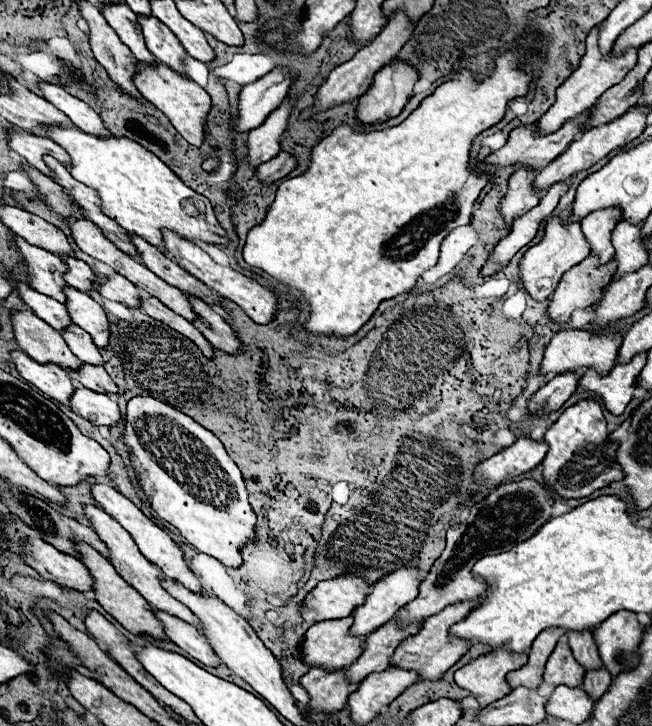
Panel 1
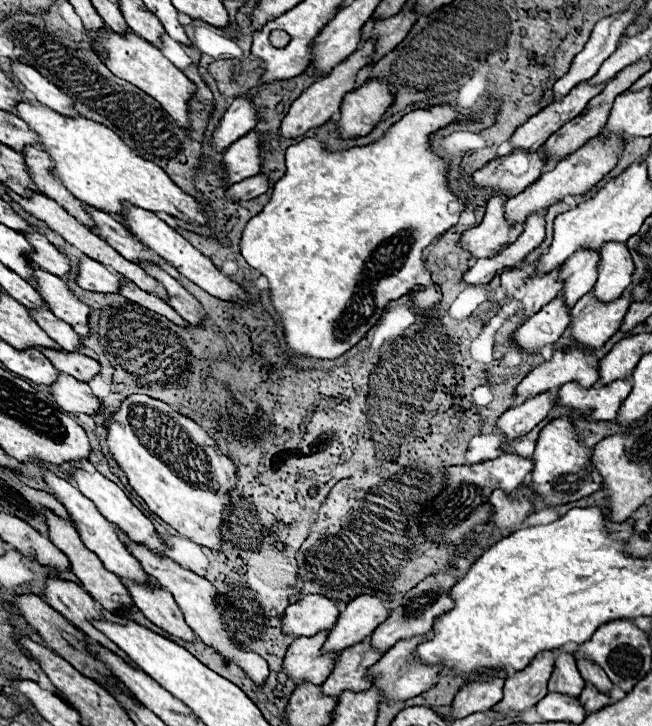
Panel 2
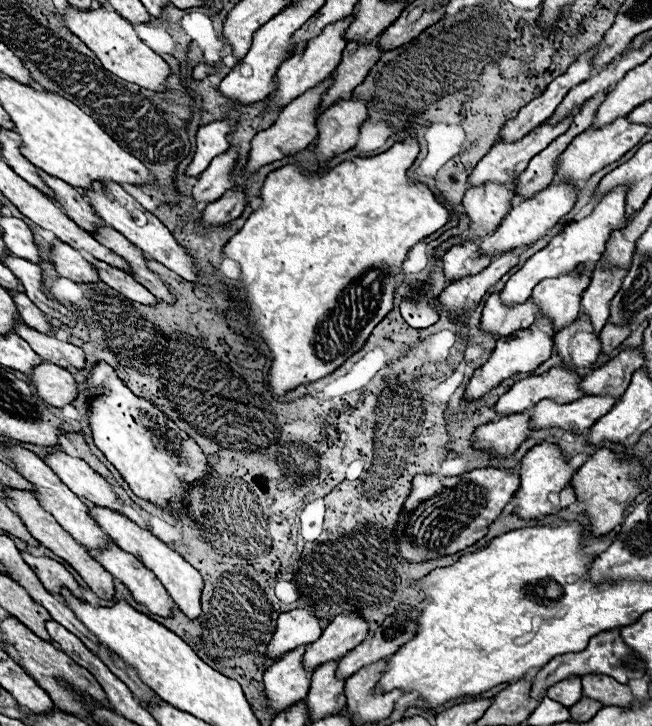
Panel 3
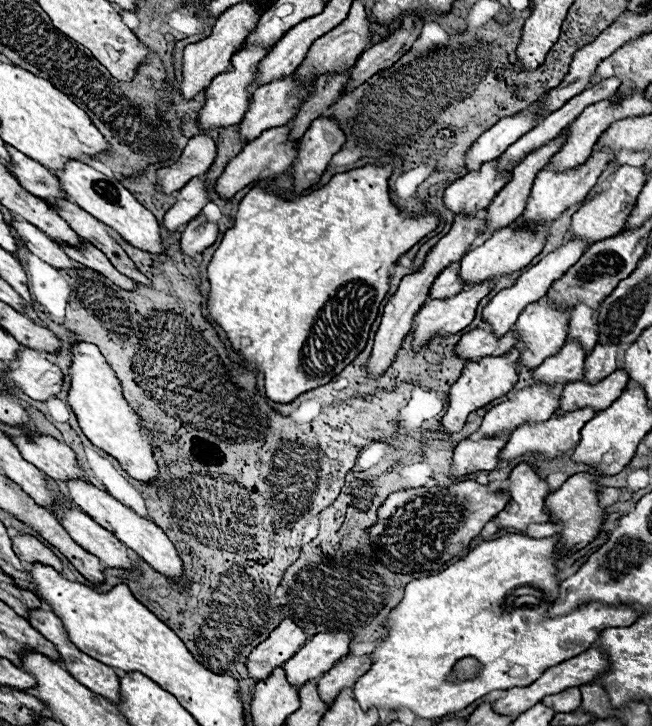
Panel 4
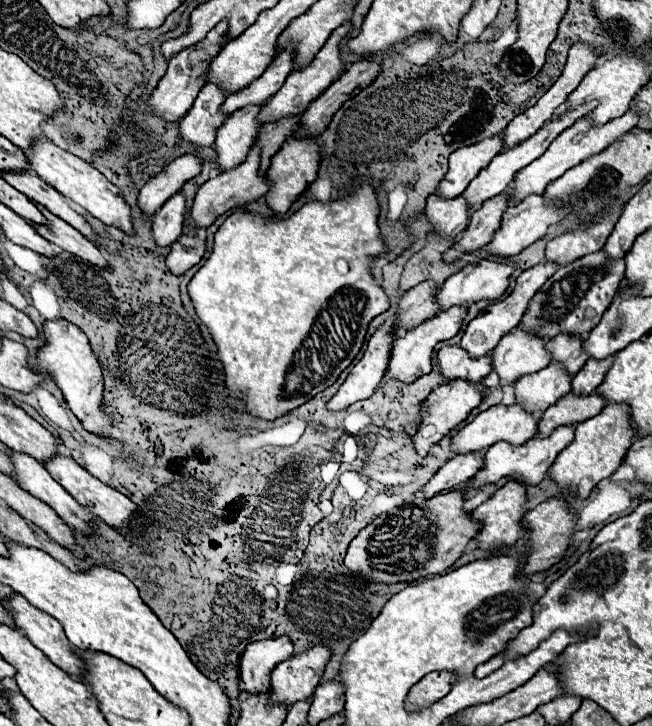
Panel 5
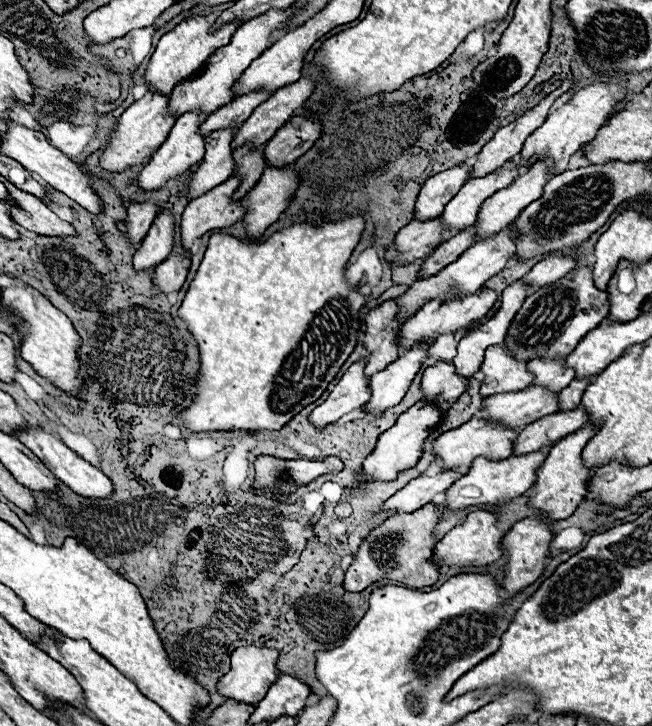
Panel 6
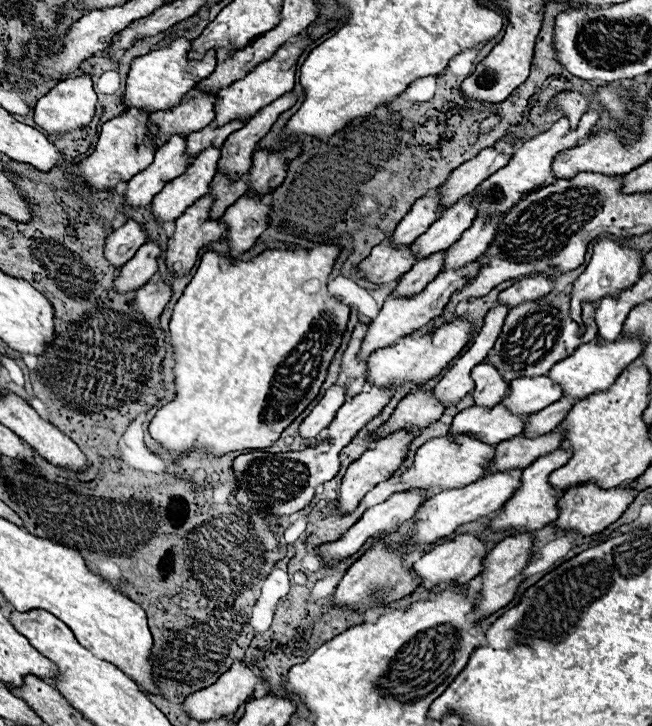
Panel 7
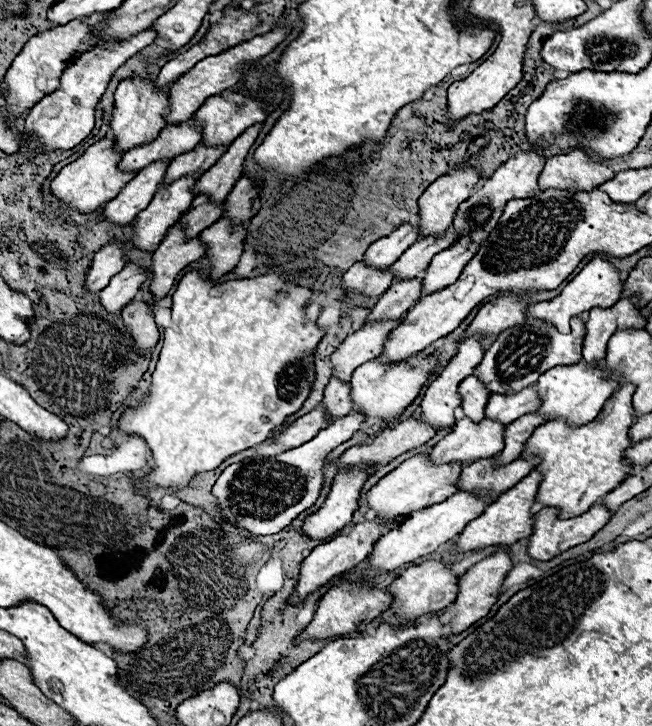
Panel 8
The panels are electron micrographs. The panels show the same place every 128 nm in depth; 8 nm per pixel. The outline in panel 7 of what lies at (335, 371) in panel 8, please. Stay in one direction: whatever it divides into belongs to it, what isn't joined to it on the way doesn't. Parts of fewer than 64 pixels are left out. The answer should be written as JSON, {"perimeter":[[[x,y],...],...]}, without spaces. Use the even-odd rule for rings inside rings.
{"perimeter":[[[472,262],[470,266],[464,266],[462,270],[450,270],[450,272],[440,272],[434,282],[430,282],[430,286],[426,286],[426,290],[422,294],[416,294],[414,298],[404,298],[404,300],[392,300],[388,298],[380,310],[380,314],[368,324],[368,330],[362,338],[362,348],[358,352],[358,360],[366,360],[374,350],[380,350],[380,348],[388,348],[392,344],[396,344],[400,338],[408,336],[410,332],[426,326],[432,318],[440,316],[446,302],[450,302],[450,294],[454,294],[454,290],[460,290],[466,282],[466,278],[470,280],[476,270],[478,270],[480,262]]]}

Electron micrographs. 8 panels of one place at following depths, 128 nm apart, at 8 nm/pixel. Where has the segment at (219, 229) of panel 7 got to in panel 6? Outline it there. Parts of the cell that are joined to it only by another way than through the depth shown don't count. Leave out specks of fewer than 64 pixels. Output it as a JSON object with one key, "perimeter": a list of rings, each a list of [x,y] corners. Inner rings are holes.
{"perimeter":[[[232,176],[200,198],[188,202],[180,220],[180,244],[186,254],[190,254],[194,240],[200,238],[204,232],[228,228],[242,220],[244,208],[240,206],[240,202],[230,202],[230,194],[234,194],[236,188],[238,178]]]}

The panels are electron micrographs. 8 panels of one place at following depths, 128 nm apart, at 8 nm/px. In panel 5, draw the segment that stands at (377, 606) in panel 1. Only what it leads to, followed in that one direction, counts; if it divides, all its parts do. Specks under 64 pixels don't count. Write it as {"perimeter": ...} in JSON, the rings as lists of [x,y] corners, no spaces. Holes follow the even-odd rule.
{"perimeter":[[[314,646],[300,656],[292,656],[286,662],[280,662],[278,668],[272,670],[272,690],[268,704],[292,706],[300,700],[308,700],[316,686],[320,684],[320,676],[330,660],[330,650],[324,646]]]}

